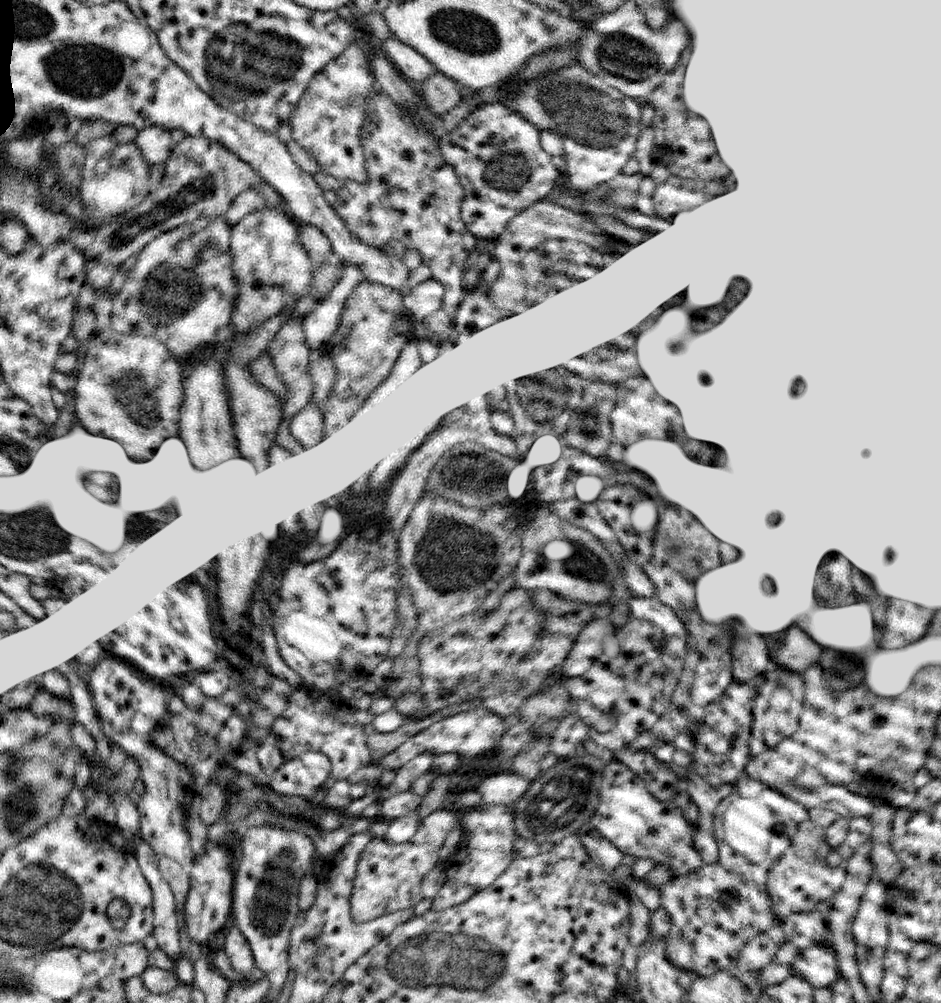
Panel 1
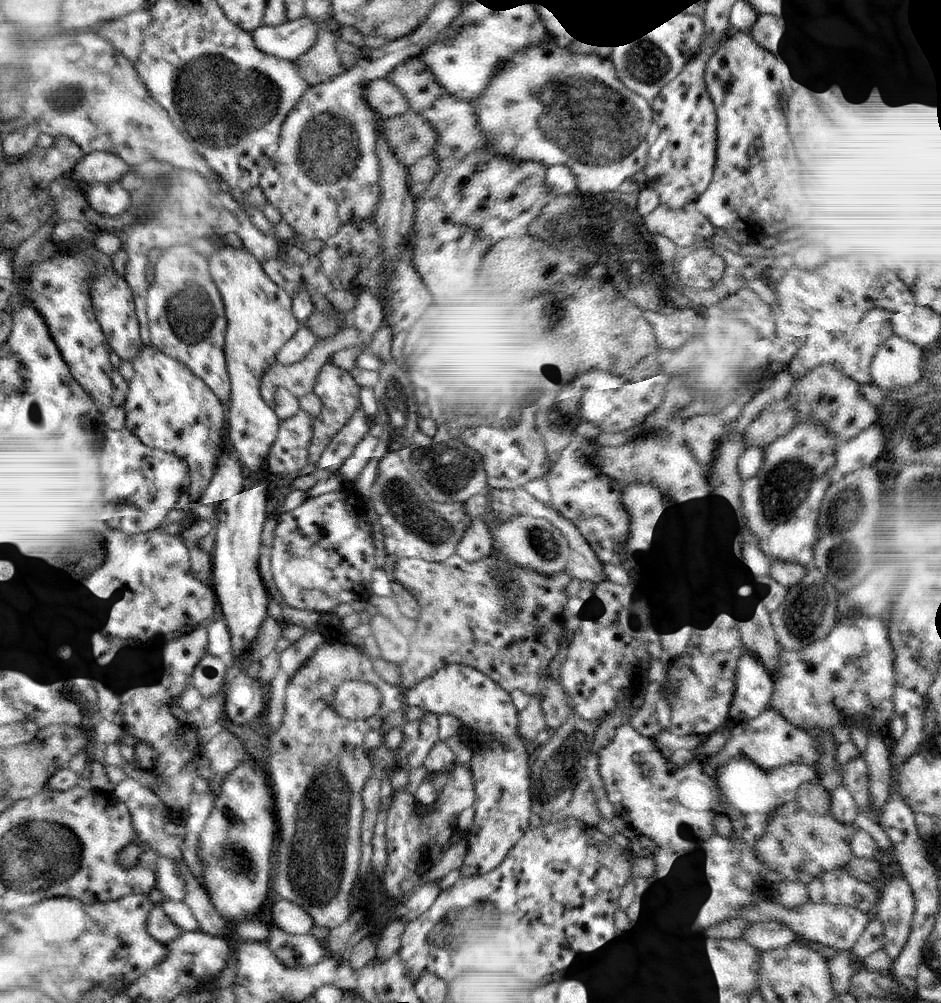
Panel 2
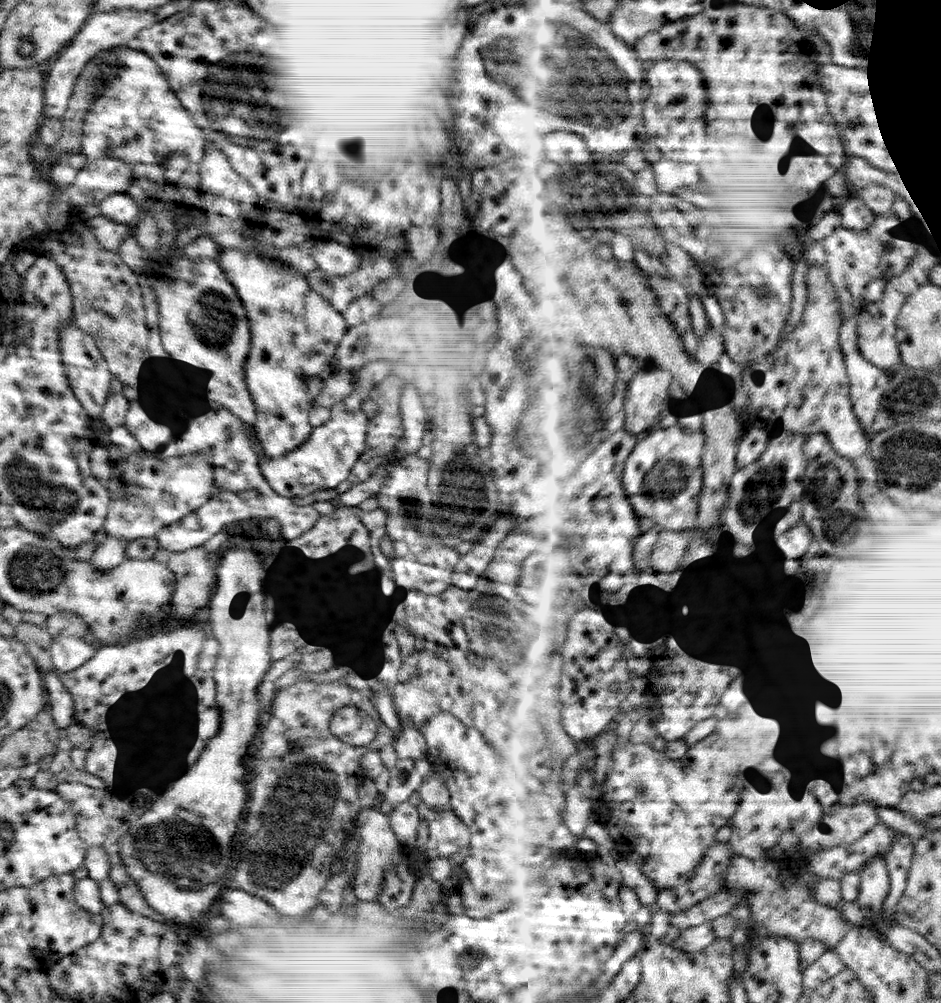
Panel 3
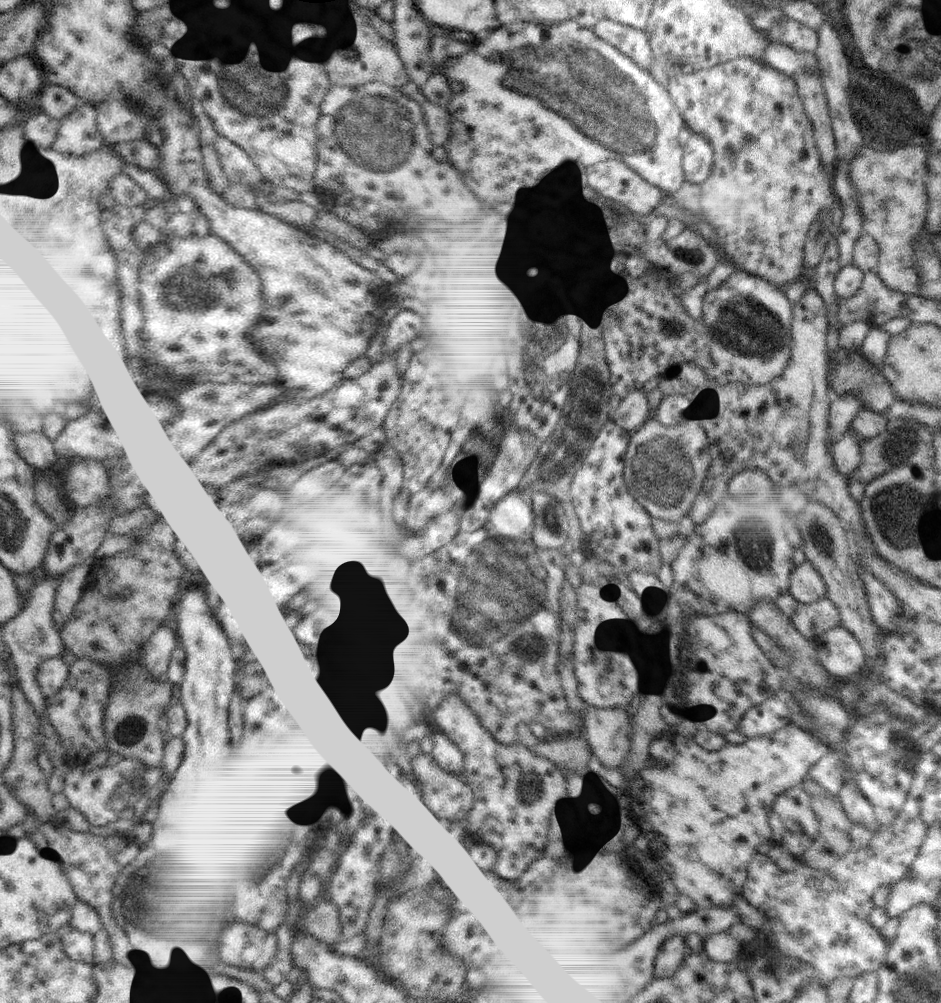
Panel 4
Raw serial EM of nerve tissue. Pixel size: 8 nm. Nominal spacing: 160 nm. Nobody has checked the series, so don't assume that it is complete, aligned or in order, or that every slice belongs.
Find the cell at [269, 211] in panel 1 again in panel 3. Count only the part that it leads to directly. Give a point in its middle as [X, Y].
[294, 332]

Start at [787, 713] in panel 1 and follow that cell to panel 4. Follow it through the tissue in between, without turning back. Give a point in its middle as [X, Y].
[762, 721]

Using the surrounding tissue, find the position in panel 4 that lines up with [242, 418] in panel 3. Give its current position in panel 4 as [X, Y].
[270, 377]

